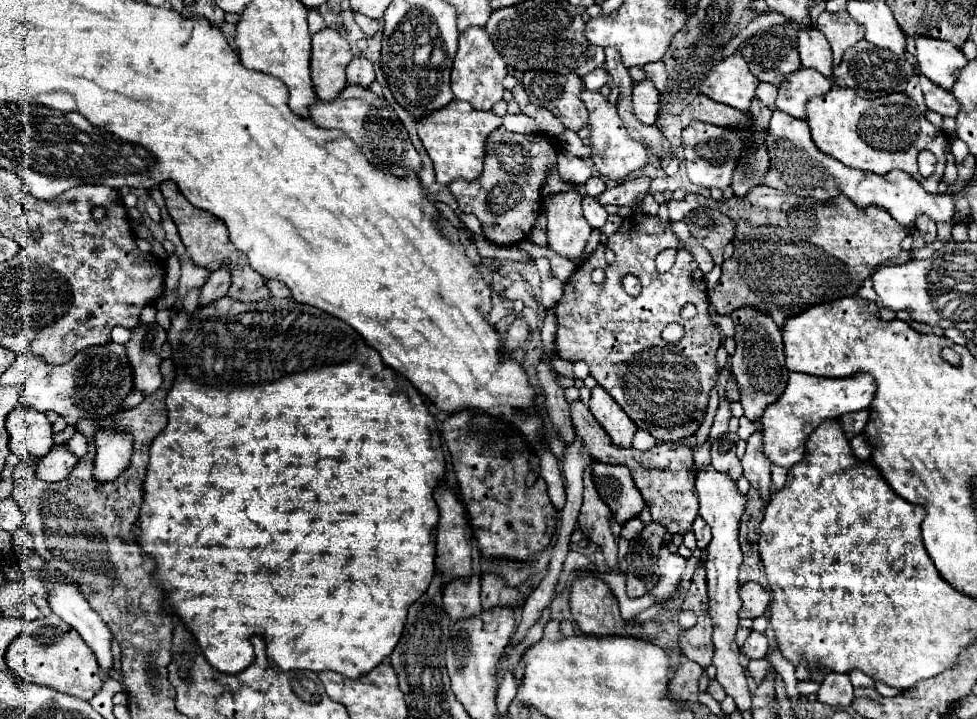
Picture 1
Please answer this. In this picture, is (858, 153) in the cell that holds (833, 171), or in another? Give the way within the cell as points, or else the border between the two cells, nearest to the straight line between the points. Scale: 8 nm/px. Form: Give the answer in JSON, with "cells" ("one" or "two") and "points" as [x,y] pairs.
{"cells":"two","points":[[812,138],[814,145],[823,154],[842,162],[845,166],[858,168],[865,172],[873,172],[873,174],[881,176],[894,170]]}

